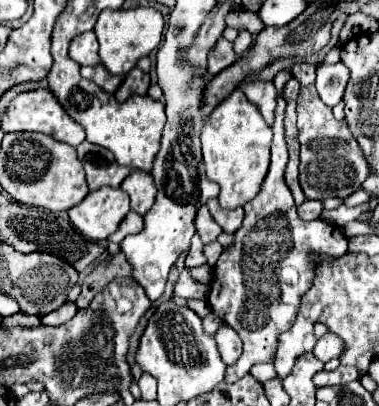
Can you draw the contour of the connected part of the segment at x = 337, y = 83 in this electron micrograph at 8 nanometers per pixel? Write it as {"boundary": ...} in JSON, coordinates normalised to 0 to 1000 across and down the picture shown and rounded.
{"boundary":[[[905,153],[889,158],[847,158],[836,167],[836,227],[863,261],[884,261],[916,217],[921,177]]]}

